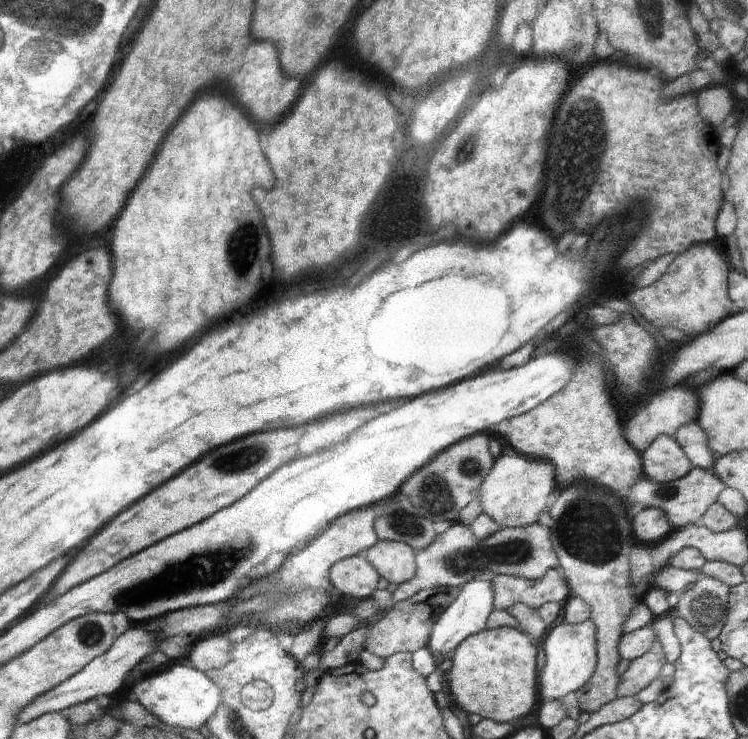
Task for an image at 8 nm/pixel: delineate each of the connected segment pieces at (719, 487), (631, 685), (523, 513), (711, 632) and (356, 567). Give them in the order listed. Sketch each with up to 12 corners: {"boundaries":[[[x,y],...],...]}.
{"boundaries":[[[712,468],[670,483],[643,474],[621,497],[633,513],[664,512],[677,530],[699,524],[725,482]],[[659,640],[630,662],[618,697],[634,697],[660,676],[664,650]],[[500,454],[482,513],[530,526],[554,490],[554,466]],[[702,576],[672,613],[708,640],[729,612],[727,584]],[[364,553],[330,571],[336,593],[347,601],[371,598],[378,571]]]}

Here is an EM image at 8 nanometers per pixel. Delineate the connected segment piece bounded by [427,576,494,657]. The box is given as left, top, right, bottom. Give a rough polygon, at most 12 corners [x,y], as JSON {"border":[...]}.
{"border":[[490,576],[460,587],[431,630],[428,650],[450,656],[485,628]]}

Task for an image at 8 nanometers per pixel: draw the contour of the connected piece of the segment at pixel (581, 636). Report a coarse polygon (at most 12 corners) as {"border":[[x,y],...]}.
{"border":[[596,626],[544,638],[542,698],[580,690],[596,670]]}

